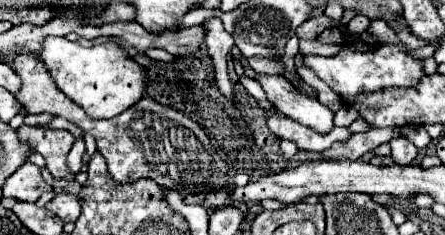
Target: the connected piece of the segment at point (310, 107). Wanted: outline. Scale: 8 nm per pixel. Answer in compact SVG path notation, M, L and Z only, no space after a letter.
M255 75L255 79L261 83L261 87L267 93L269 103L285 113L287 117L319 131L319 133L327 133L333 129L333 113L323 107L317 99L311 97L299 97L299 93L293 89L293 85L289 85L289 81L285 77L279 75Z

